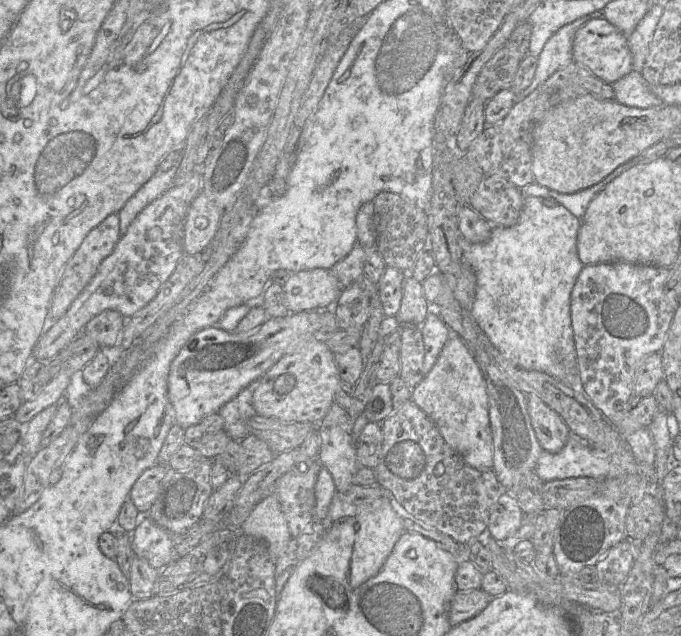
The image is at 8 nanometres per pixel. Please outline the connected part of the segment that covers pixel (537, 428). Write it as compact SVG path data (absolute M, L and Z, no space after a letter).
M526 394L528 413L536 437L544 451L559 452L571 431L561 416L535 394Z

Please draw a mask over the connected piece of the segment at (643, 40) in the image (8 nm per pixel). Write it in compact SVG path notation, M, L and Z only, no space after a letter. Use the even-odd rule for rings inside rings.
M664 1L654 2L633 32L627 36L632 55L632 71L641 73L663 9Z

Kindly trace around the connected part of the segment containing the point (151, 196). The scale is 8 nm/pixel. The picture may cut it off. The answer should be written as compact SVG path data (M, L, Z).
M177 166L167 171L156 170L154 174L127 200L118 212L120 237L135 217L151 202L174 184Z

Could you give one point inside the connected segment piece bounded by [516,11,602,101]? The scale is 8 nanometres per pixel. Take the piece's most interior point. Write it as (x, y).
(557, 52)

